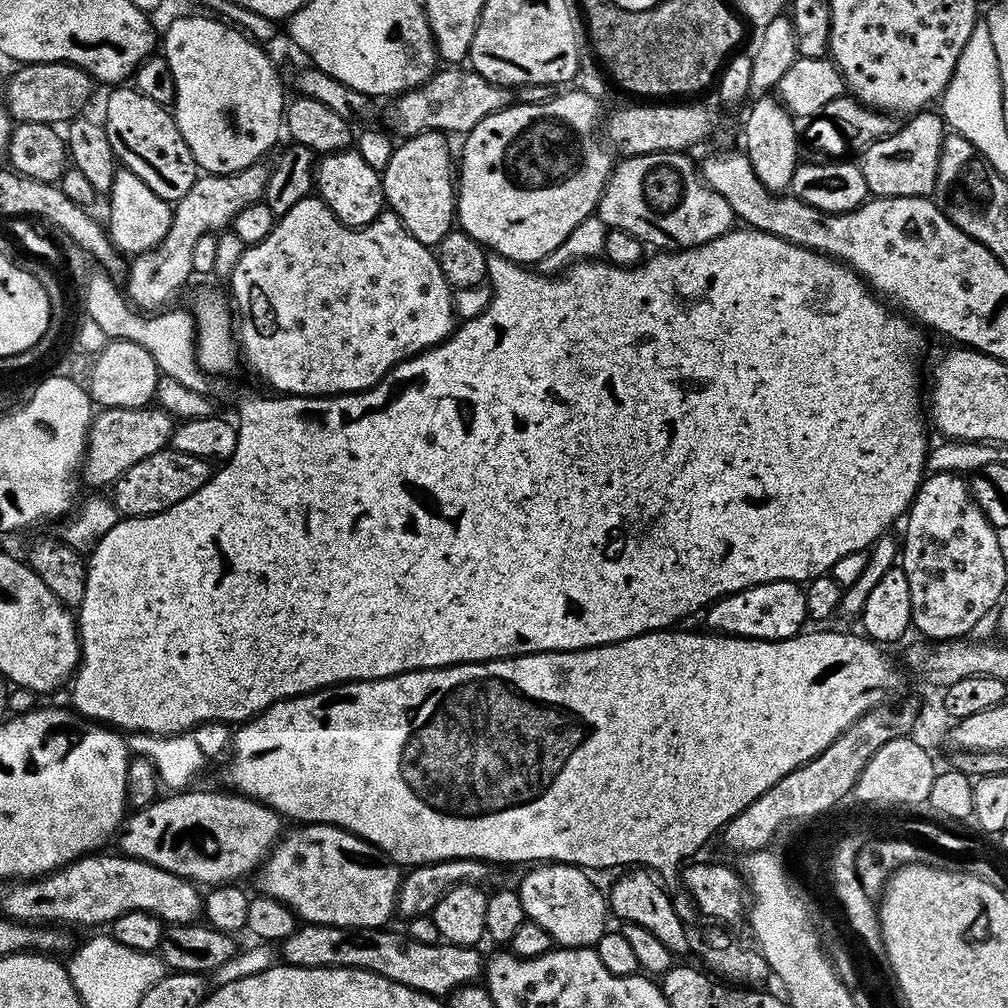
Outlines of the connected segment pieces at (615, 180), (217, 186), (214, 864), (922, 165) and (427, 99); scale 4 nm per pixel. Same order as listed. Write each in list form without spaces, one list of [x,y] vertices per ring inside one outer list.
[[[687,151],[681,152],[656,152],[646,153],[641,156],[630,156],[621,159],[619,163],[612,169],[612,173],[608,175],[608,181],[604,187],[604,192],[600,195],[600,202],[598,205],[598,215],[604,224],[605,228],[617,228],[618,230],[626,230],[630,234],[634,234],[639,240],[644,241],[645,245],[651,246],[656,250],[679,250],[682,248],[697,248],[706,242],[710,242],[714,238],[718,238],[722,234],[733,231],[734,217],[730,210],[730,202],[726,202],[726,198],[722,198],[722,194],[714,191],[710,185],[704,180],[700,174],[697,161],[692,161]]]
[[[261,162],[251,164],[249,168],[243,168],[234,174],[225,176],[204,174],[196,179],[194,186],[186,190],[184,197],[175,201],[170,230],[166,230],[166,238],[162,238],[162,242],[158,242],[158,246],[154,246],[148,252],[139,252],[137,256],[131,257],[126,268],[127,299],[140,310],[160,310],[172,302],[167,300],[174,299],[179,294],[180,287],[188,279],[193,279],[190,253],[198,243],[198,238],[211,236],[227,229],[238,214],[238,210],[244,210],[251,204],[261,203],[269,171],[269,165]]]
[[[231,790],[192,791],[161,795],[144,809],[133,811],[120,825],[119,851],[200,886],[236,882],[247,872],[255,873],[282,835],[280,813]]]
[[[921,110],[909,120],[912,120],[909,124],[901,123],[894,135],[874,142],[866,151],[859,153],[862,178],[866,178],[866,186],[873,197],[931,197],[936,191],[938,158],[946,135],[944,117],[936,110]]]
[[[444,66],[424,84],[395,97],[391,101],[392,109],[388,116],[392,119],[391,131],[400,138],[417,136],[419,132],[466,134],[478,126],[482,118],[490,118],[490,114],[508,108],[513,103],[514,92],[511,87],[490,82],[464,66]]]

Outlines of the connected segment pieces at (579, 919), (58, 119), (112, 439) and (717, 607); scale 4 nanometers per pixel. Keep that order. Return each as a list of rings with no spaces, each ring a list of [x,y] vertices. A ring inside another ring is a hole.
[[[540,862],[529,867],[524,877],[518,883],[518,891],[522,898],[522,910],[527,919],[538,922],[546,934],[561,948],[591,948],[602,938],[602,934],[609,931],[610,909],[607,895],[591,880],[585,869],[576,864],[558,864],[555,862]]]
[[[20,64],[17,72],[4,84],[2,103],[8,107],[8,115],[21,124],[38,122],[53,126],[67,125],[85,111],[92,96],[94,81],[84,69],[73,64]]]
[[[145,406],[143,408],[100,408],[93,415],[88,431],[88,444],[84,448],[82,465],[82,484],[88,490],[104,490],[115,484],[130,466],[158,454],[158,450],[172,443],[174,419],[164,408]],[[105,487],[105,488],[104,488]]]
[[[775,580],[715,600],[703,616],[708,623],[705,625],[717,634],[744,636],[747,640],[789,640],[805,627],[808,620],[806,594],[795,580]]]

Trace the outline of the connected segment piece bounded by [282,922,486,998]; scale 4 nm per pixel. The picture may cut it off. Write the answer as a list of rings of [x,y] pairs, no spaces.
[[[301,923],[290,934],[290,938],[282,941],[284,948],[283,959],[295,968],[361,968],[367,972],[373,972],[379,976],[390,978],[402,986],[410,986],[414,990],[424,992],[428,996],[437,998],[447,997],[458,988],[464,988],[468,984],[475,984],[481,979],[486,967],[485,957],[480,957],[480,948],[466,944],[427,944],[418,942],[403,931],[391,932],[391,927],[382,928],[343,928],[333,924],[309,924]]]

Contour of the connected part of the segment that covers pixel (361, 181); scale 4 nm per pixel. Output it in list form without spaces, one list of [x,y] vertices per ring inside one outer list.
[[[354,150],[327,153],[317,163],[314,188],[324,205],[349,228],[365,228],[385,211],[384,182],[381,173],[368,165]]]

